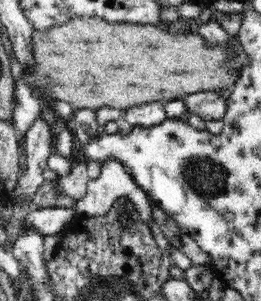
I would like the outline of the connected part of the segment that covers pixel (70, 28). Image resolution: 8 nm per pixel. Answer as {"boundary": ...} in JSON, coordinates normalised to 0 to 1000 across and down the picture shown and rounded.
{"boundary":[[[276,53],[238,80],[192,86],[176,100],[123,106],[123,219],[84,239],[84,272],[123,299],[130,326],[184,326],[199,339],[253,339],[291,365],[429,359],[498,365],[536,346],[575,339],[667,339],[674,326],[736,306],[881,299],[912,259],[874,226],[866,159],[789,159],[766,113],[651,113],[636,86],[590,80],[467,80],[414,73],[375,53]]]}

